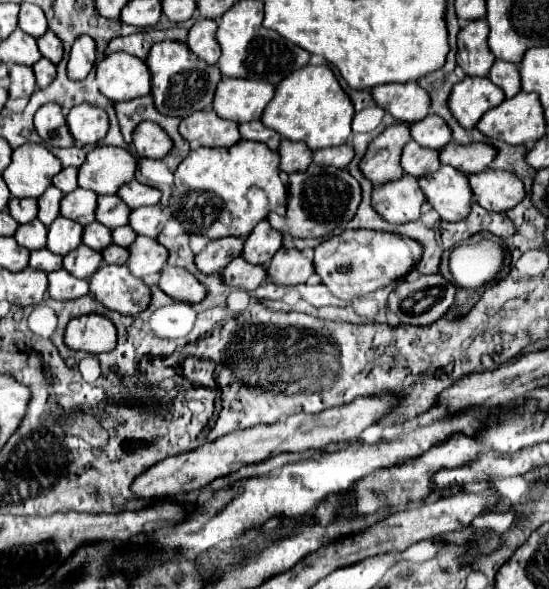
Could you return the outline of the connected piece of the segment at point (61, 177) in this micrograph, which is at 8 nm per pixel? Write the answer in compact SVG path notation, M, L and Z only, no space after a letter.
M65 167L59 171L59 175L55 175L53 185L57 189L61 189L63 193L71 193L73 189L77 189L77 169L75 167Z

